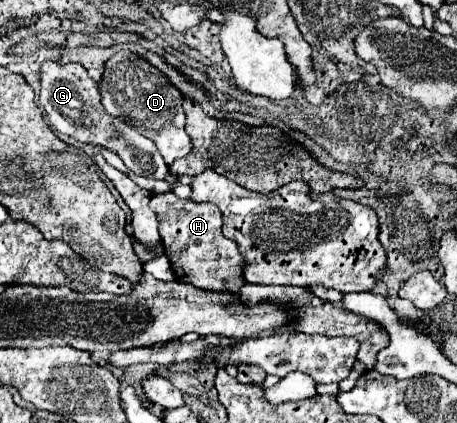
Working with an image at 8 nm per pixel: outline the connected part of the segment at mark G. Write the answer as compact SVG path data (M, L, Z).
M48 60L48 62L44 62L40 76L42 76L40 104L42 104L44 112L48 114L48 120L54 126L54 130L58 130L78 142L112 150L114 154L118 154L122 158L122 162L128 166L128 170L134 172L136 176L162 180L168 174L168 166L164 164L156 144L152 140L144 138L130 124L122 122L120 118L110 116L104 110L104 106L100 102L102 96L82 64L72 62L72 64L62 66L54 60Z

